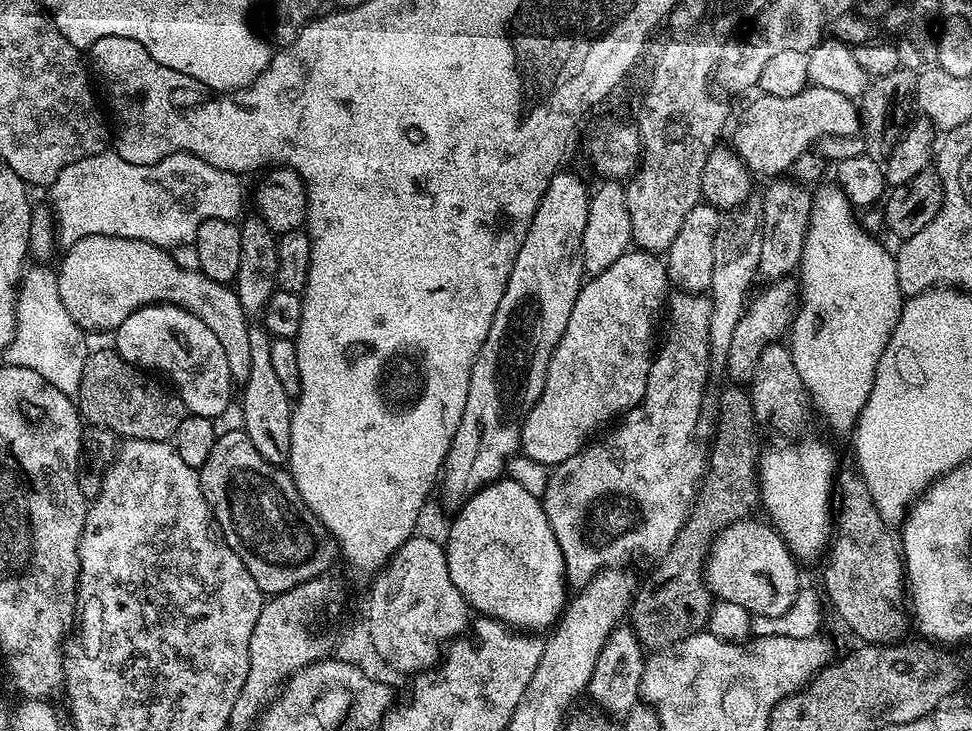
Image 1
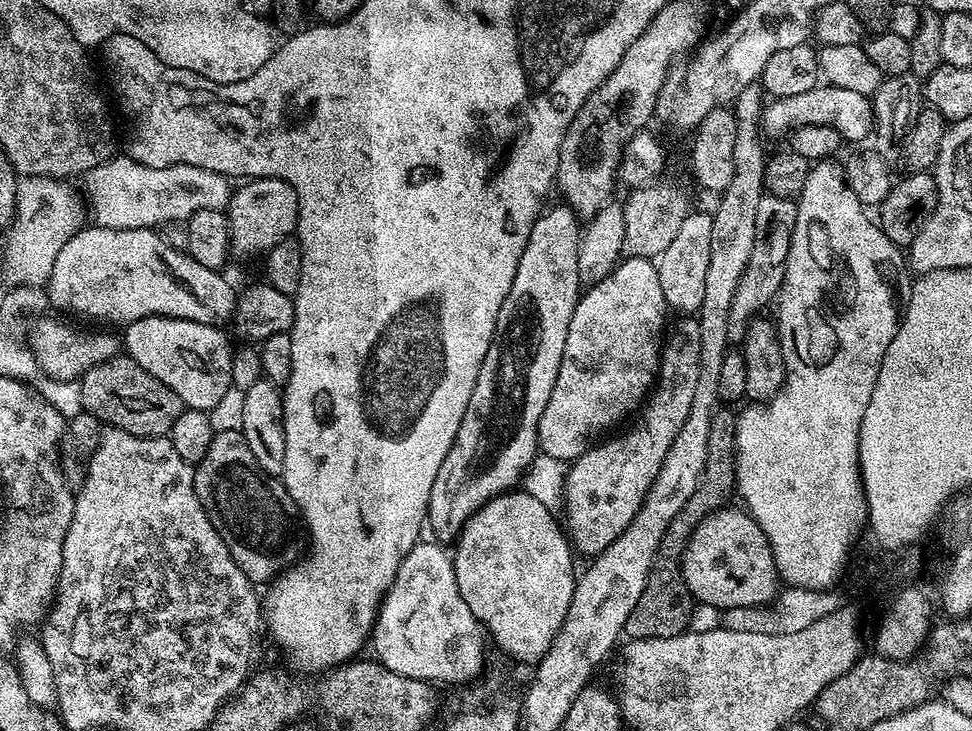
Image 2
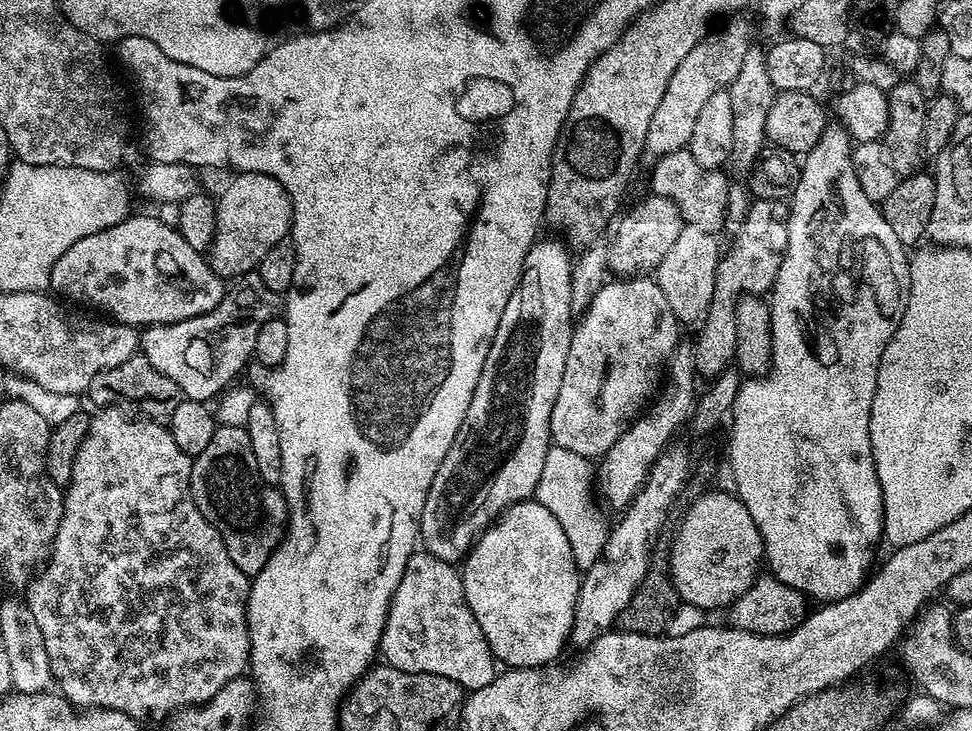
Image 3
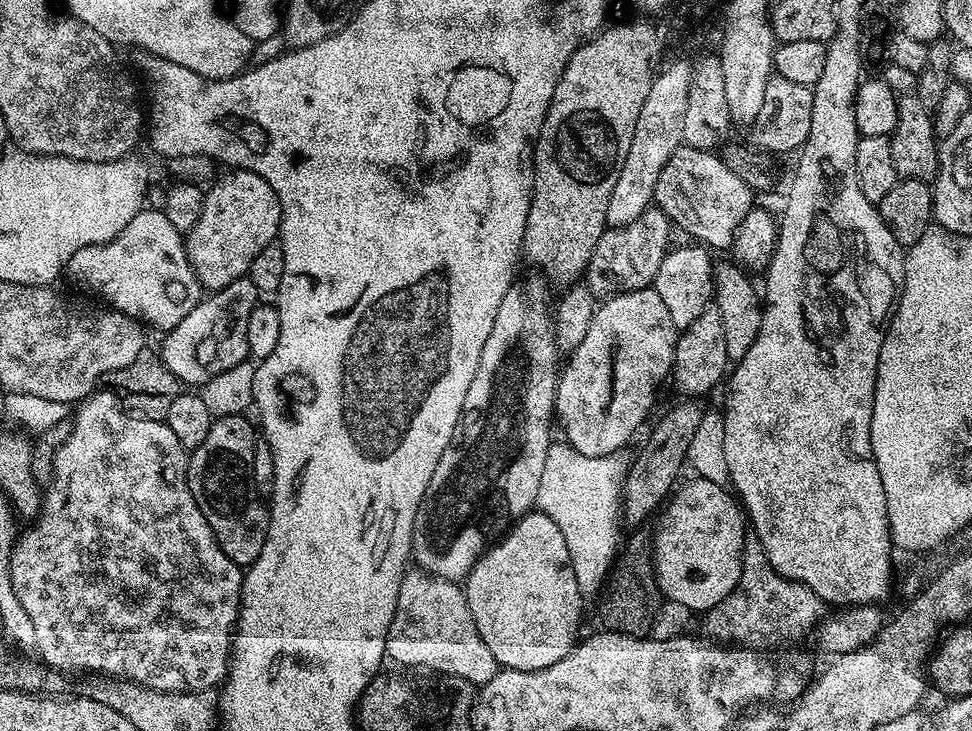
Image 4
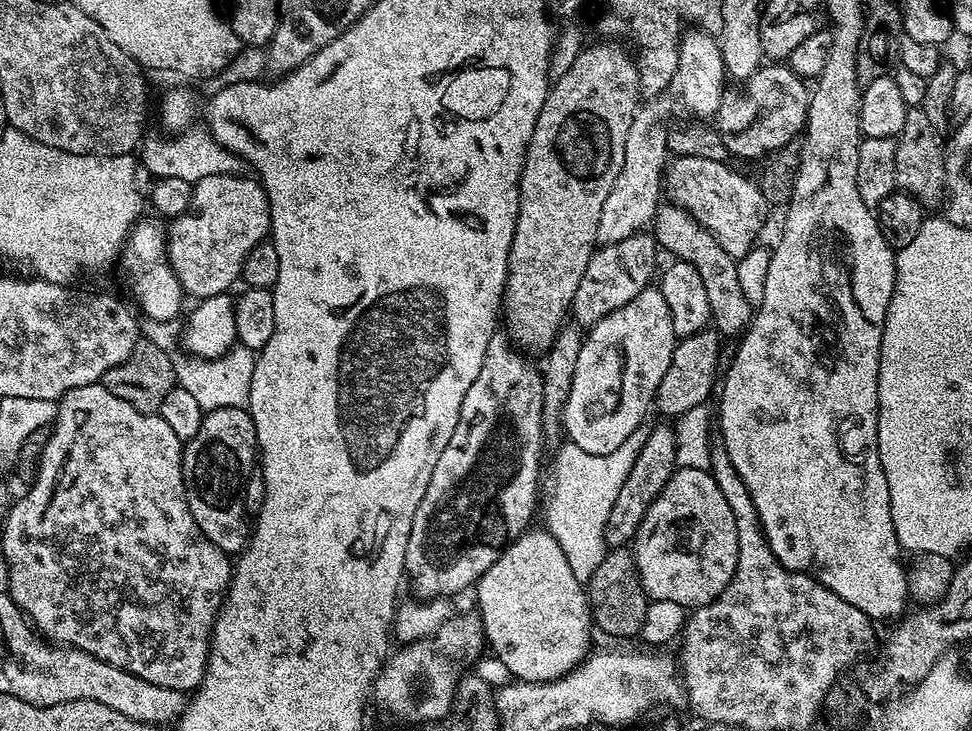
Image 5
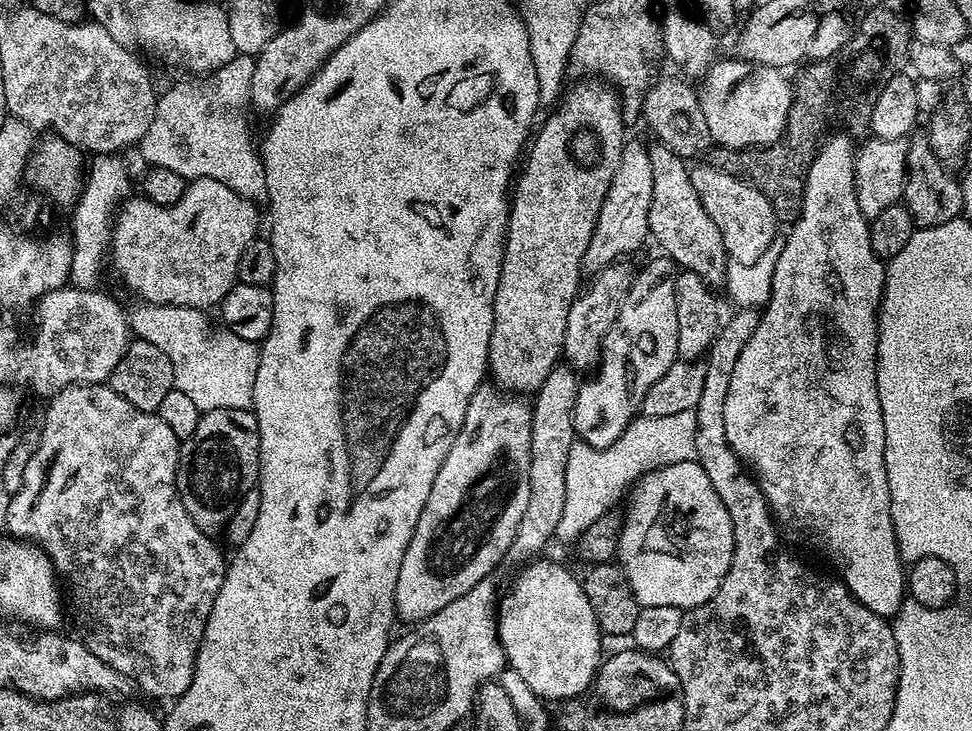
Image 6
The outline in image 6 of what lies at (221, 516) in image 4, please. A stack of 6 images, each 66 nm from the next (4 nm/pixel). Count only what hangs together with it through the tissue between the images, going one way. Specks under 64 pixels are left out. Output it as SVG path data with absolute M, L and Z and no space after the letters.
M215 408L201 415L194 434L180 445L180 461L176 471L176 491L186 506L186 514L194 518L194 526L209 534L223 533L243 495L257 487L260 479L260 427L255 412L247 408Z

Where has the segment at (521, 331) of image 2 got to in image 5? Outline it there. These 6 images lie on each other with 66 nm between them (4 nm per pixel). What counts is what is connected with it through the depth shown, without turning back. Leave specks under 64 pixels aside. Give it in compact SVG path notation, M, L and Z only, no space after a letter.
M504 334L493 336L490 346L486 346L482 370L478 370L474 386L462 398L458 426L450 442L446 442L446 450L442 450L430 486L426 486L426 494L414 514L404 570L417 597L453 598L467 588L469 591L505 545L531 525L528 523L535 510L537 513L536 483L540 480L540 454L546 443L542 422L544 377L541 369L527 359L531 360L513 347Z

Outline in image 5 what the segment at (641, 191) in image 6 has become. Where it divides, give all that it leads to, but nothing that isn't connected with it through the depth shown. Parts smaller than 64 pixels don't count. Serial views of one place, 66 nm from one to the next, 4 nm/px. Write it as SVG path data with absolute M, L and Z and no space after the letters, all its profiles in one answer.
M652 98L649 104L641 103L626 133L626 158L622 158L622 170L614 178L614 186L602 202L602 218L598 218L597 241L600 244L622 242L635 232L643 232L655 221L656 209L662 203L662 180L664 159L670 156L667 146L668 108L660 98Z

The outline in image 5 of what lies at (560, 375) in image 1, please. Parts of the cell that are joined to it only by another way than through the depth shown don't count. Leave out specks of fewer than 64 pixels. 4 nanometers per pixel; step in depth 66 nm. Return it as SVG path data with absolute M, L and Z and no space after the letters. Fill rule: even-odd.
M649 286L646 290L642 290L642 294L638 294L638 298L630 298L630 302L626 302L626 306L614 310L614 314L606 314L606 318L602 318L602 322L591 325L587 329L582 350L578 350L578 366L574 366L574 380L570 382L570 390L568 391L566 406L564 407L563 435L567 437L571 444L578 446L578 450L586 450L586 454L598 454L601 456L602 454L611 454L613 450L618 450L618 446L622 446L622 442L626 442L628 437L628 432L624 430L639 425L636 423L647 414L648 408L650 412L650 409L653 407L656 391L658 390L658 382L662 382L666 369L670 367L670 358L674 354L677 343L678 337L674 330L674 322L670 318L670 306L666 306L666 298L662 298L659 287L656 286ZM596 424L613 424L616 428L624 429L621 432L596 432Z

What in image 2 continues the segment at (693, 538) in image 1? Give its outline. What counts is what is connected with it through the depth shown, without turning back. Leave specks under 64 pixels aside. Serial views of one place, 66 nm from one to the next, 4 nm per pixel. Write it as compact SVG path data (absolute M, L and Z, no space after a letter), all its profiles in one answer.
M717 407L716 413L710 418L710 442L706 454L706 466L700 476L698 486L694 494L686 502L679 516L674 517L666 534L660 543L660 549L656 552L656 563L652 566L652 572L648 575L646 586L642 590L642 598L630 610L630 618L626 618L625 633L629 637L645 640L651 636L658 638L670 638L678 636L689 627L694 607L694 597L684 585L684 573L682 561L684 550L688 546L688 539L692 531L702 523L717 508L723 508L734 496L737 487L736 477L736 417L731 407Z

